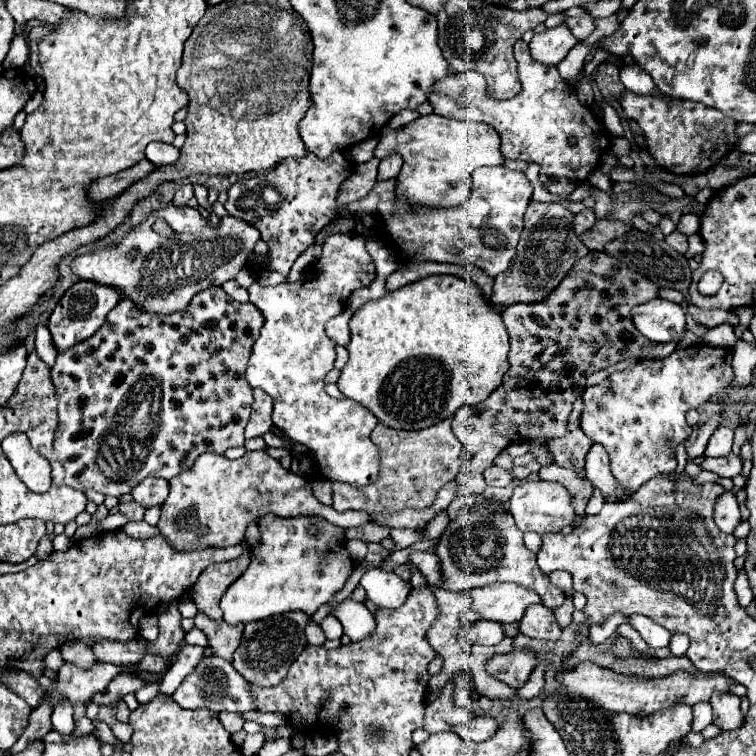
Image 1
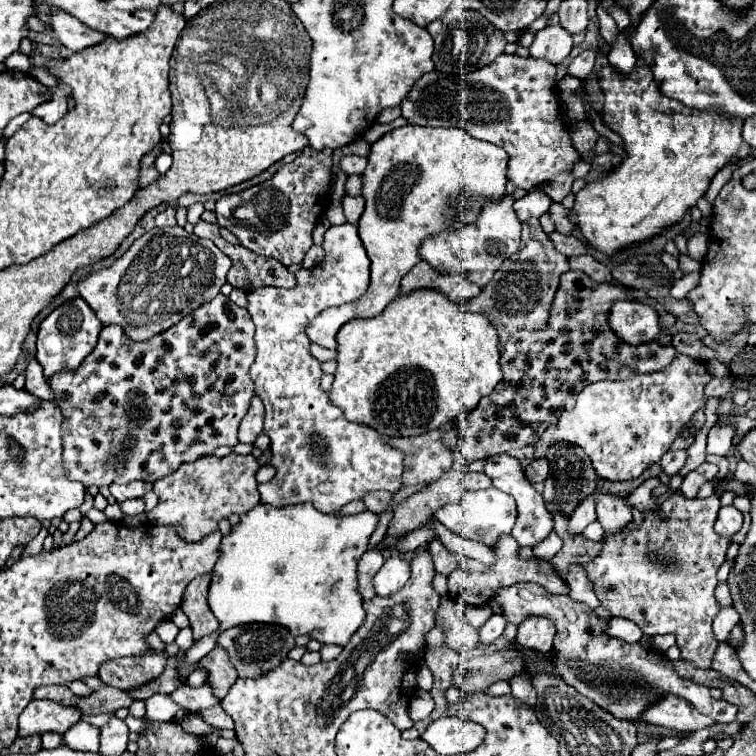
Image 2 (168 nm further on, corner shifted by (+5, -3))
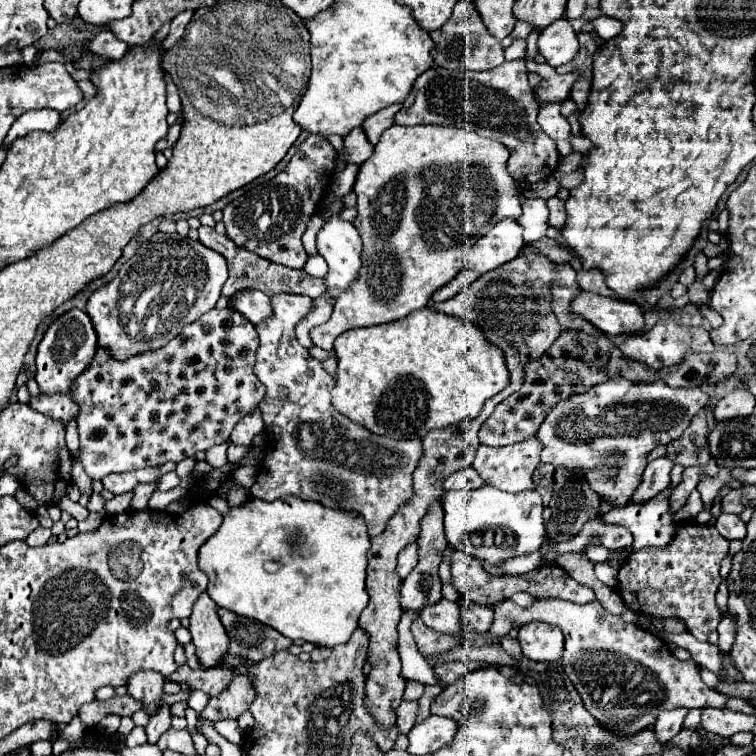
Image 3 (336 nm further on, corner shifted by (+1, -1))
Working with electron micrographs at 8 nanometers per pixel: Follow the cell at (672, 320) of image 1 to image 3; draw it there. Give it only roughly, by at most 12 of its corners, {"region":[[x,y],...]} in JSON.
{"region":[[577,293],[571,311],[605,335],[643,327],[637,303]]}

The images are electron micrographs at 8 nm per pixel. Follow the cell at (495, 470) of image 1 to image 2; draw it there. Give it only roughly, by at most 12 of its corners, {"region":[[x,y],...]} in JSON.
{"region":[[467,473],[463,485],[467,489],[487,489],[491,479],[485,473]]}

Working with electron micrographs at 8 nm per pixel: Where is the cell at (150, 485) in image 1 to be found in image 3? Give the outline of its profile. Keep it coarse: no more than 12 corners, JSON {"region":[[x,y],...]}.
{"region":[[111,473],[101,479],[113,495],[133,491],[133,473]]}

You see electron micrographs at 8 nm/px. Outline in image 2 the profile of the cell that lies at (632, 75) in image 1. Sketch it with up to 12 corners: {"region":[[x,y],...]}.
{"region":[[623,35],[607,55],[609,65],[623,75],[637,67],[631,45]]}

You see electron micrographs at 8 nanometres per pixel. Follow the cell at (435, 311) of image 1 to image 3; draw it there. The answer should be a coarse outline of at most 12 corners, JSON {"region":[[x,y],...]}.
{"region":[[423,307],[341,333],[333,407],[421,439],[511,383],[479,329]]}

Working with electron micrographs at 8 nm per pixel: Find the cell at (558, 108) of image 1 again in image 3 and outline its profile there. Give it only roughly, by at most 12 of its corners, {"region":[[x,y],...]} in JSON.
{"region":[[523,59],[421,73],[395,125],[455,125],[509,149],[523,185],[549,177],[555,141]]}

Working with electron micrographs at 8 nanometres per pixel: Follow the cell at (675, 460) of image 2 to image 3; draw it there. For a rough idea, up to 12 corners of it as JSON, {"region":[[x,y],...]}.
{"region":[[651,461],[631,503],[645,503],[669,485],[673,461]]}

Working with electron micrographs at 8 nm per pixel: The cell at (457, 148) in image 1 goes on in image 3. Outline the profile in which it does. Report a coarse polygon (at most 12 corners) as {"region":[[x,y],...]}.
{"region":[[393,125],[361,163],[355,285],[311,341],[427,307],[521,217],[507,147]]}

